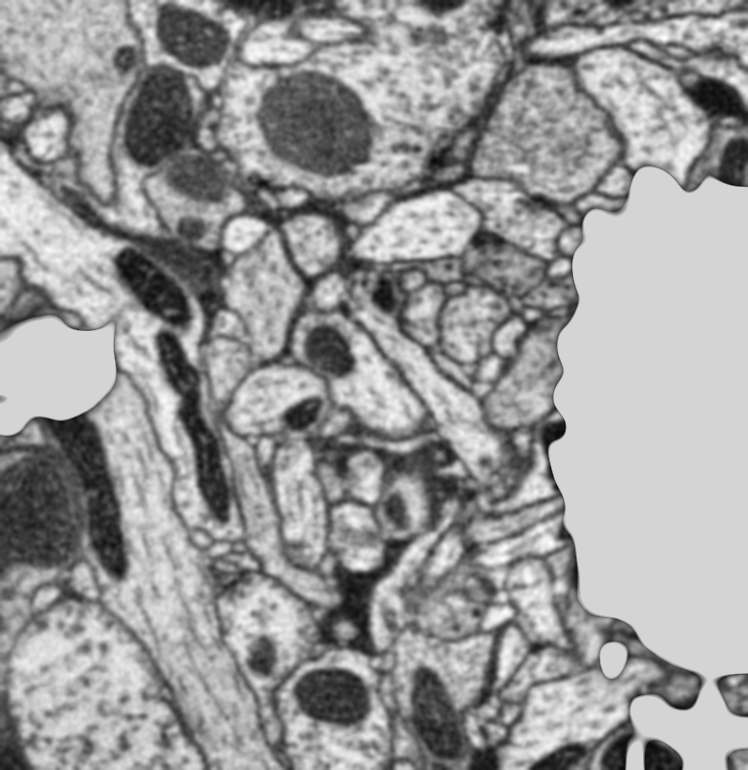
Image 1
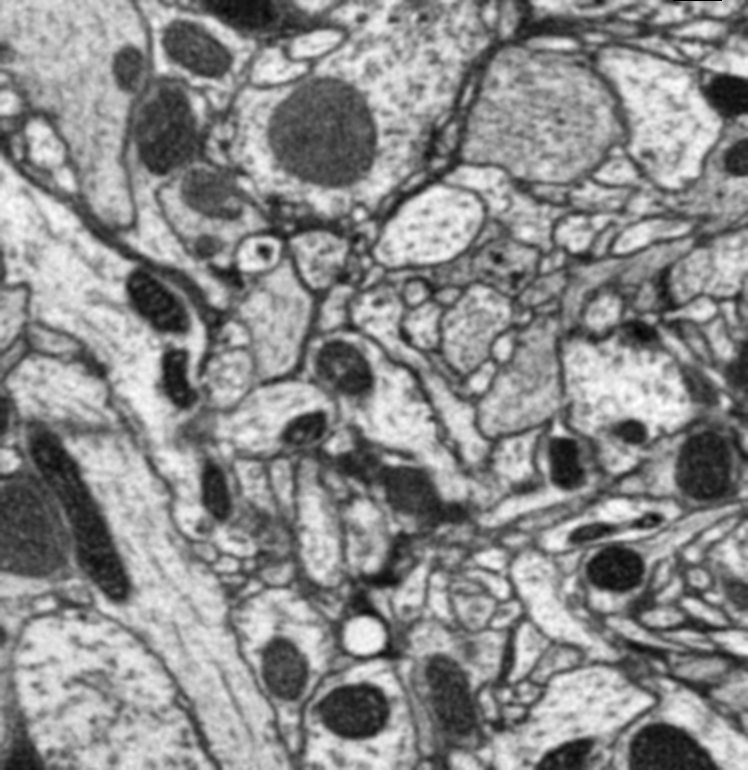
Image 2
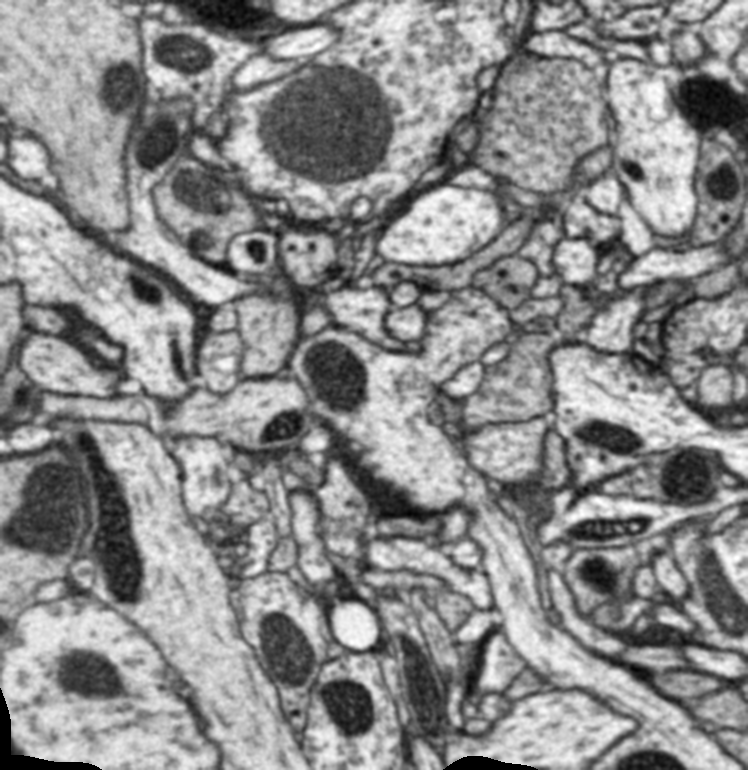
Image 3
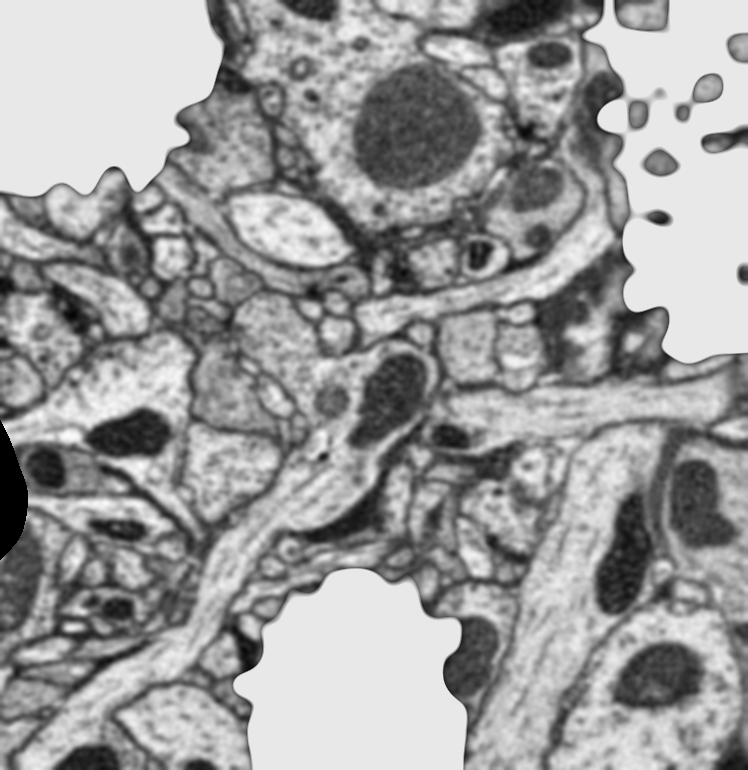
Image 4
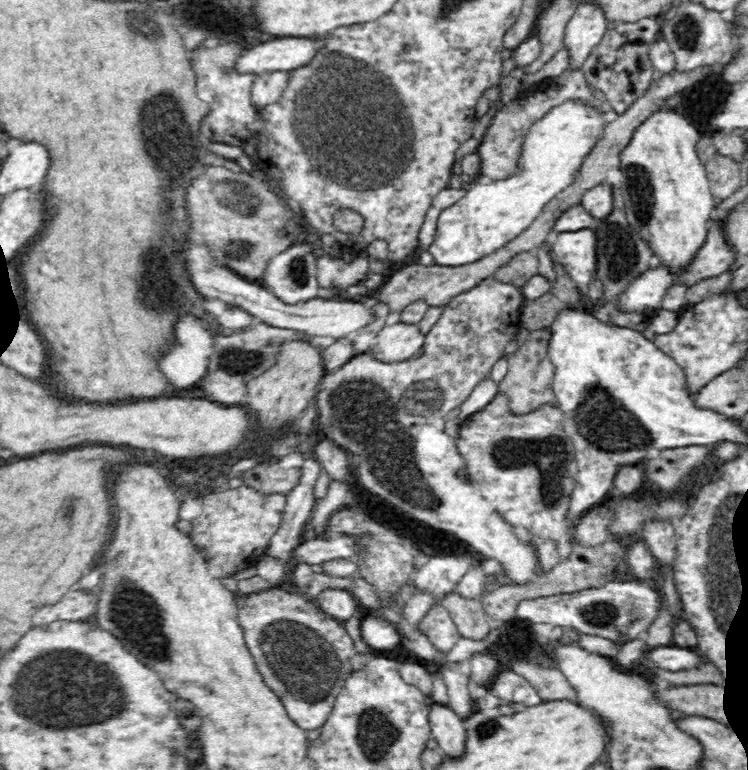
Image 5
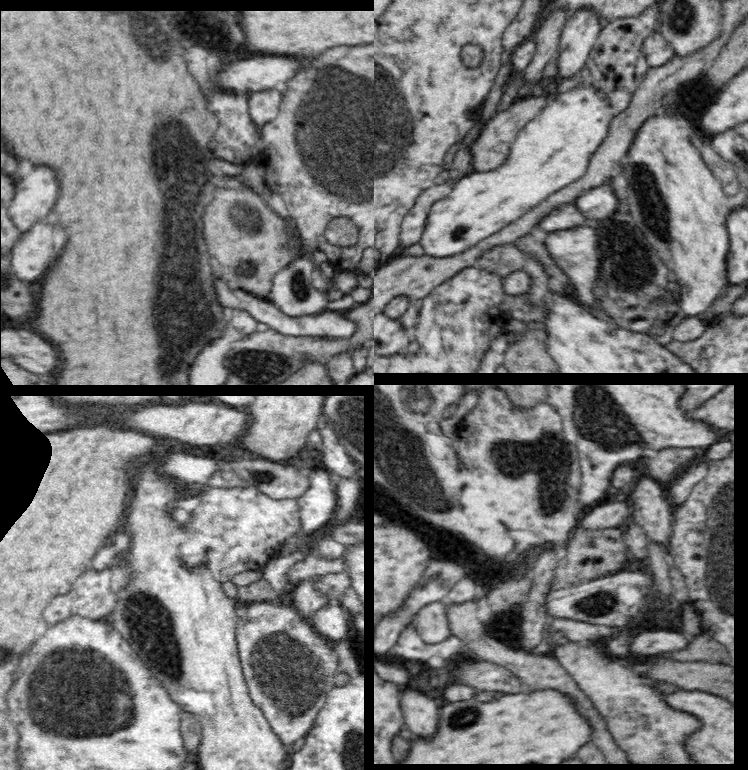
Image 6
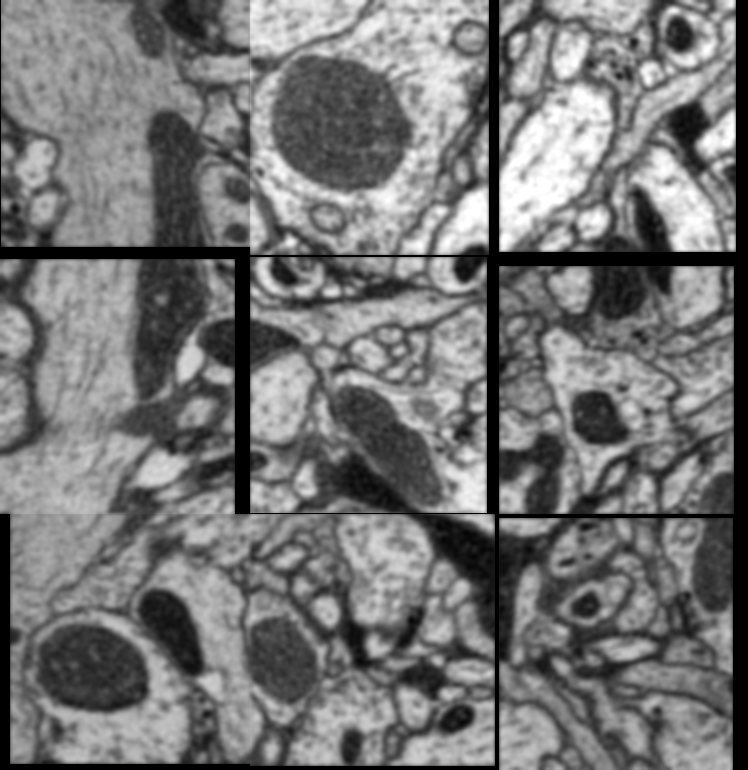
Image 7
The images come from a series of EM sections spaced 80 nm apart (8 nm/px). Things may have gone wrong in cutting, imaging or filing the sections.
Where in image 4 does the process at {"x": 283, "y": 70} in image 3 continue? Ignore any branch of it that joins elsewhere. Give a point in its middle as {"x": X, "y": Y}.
{"x": 487, "y": 78}

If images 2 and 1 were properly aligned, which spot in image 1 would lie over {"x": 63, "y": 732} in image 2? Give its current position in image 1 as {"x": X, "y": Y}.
{"x": 55, "y": 743}

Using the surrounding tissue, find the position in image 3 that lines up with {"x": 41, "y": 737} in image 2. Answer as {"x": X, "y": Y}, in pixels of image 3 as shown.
{"x": 19, "y": 731}

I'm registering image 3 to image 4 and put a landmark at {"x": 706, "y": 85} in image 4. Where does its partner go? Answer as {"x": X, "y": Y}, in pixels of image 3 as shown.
{"x": 24, "y": 82}

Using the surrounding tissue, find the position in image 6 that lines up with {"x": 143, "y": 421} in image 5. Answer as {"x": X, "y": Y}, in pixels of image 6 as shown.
{"x": 146, "y": 415}

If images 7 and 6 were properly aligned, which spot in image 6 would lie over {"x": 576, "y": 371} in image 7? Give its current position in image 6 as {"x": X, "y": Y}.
{"x": 588, "y": 348}

